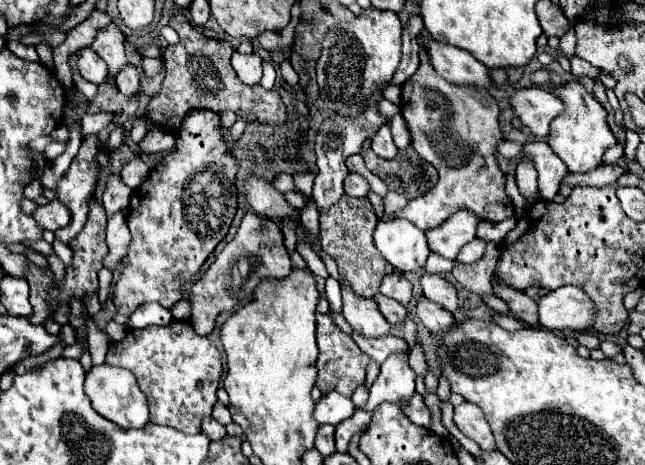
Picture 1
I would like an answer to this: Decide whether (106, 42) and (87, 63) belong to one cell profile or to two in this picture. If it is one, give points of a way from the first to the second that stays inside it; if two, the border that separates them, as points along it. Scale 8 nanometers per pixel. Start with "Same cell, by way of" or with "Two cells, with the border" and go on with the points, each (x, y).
Two cells, with the border (90, 47), (107, 64), (108, 75), (106, 82)

